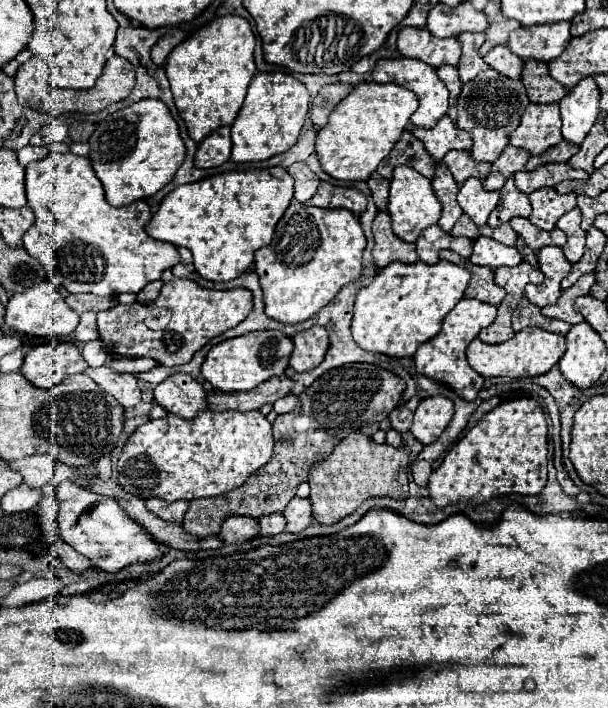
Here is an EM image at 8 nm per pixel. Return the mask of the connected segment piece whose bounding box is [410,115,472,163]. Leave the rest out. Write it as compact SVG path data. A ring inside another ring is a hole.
M444 115L440 119L440 123L432 129L422 129L422 127L412 125L410 131L416 139L420 139L424 143L424 149L436 163L440 163L444 159L444 155L452 149L470 149L472 147L472 137L466 131L458 129L448 115Z

